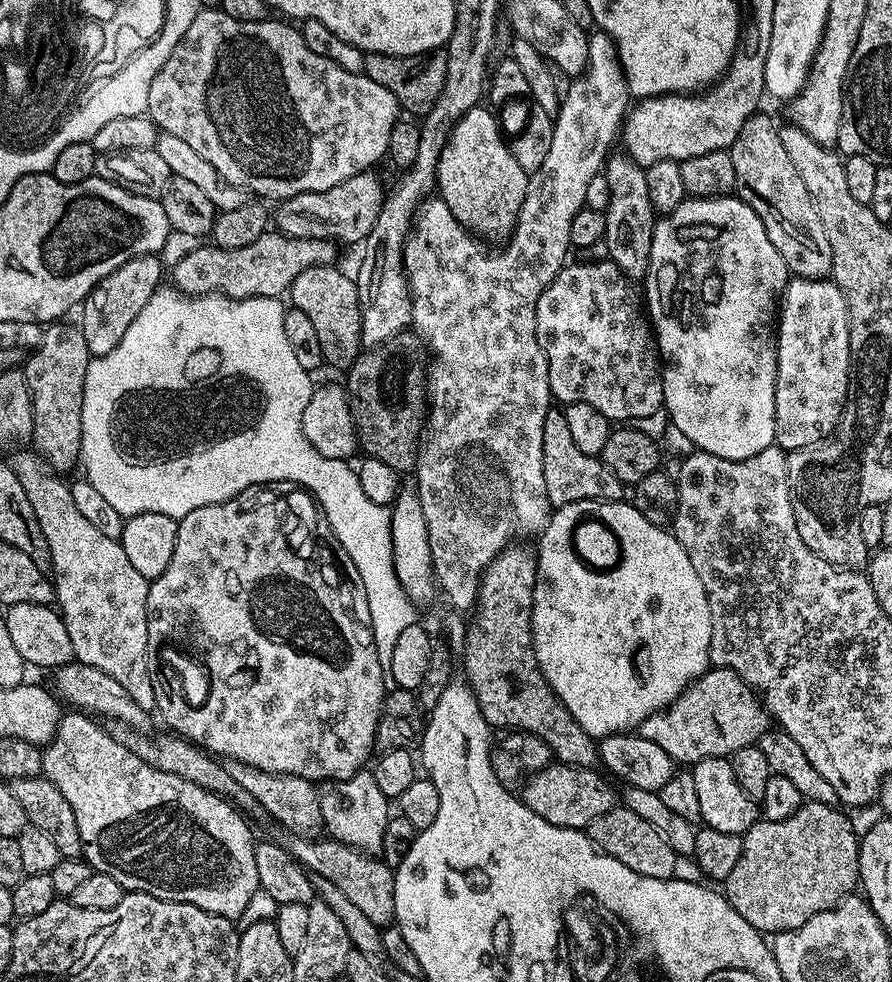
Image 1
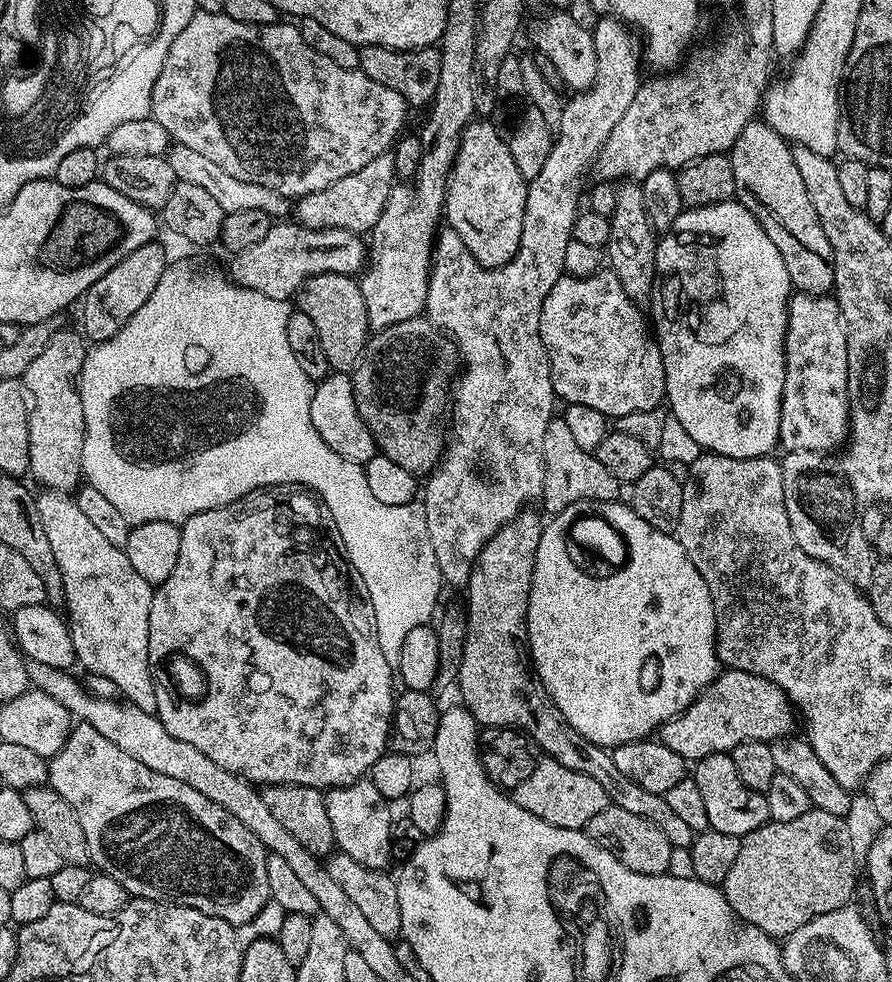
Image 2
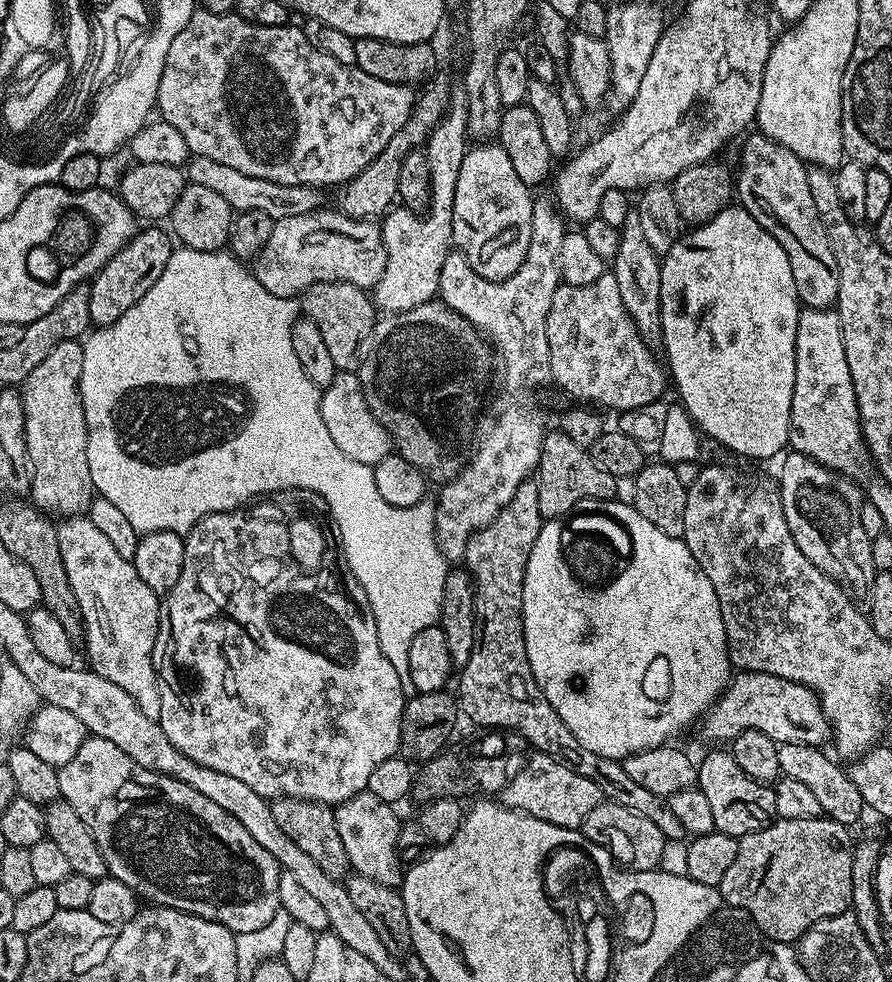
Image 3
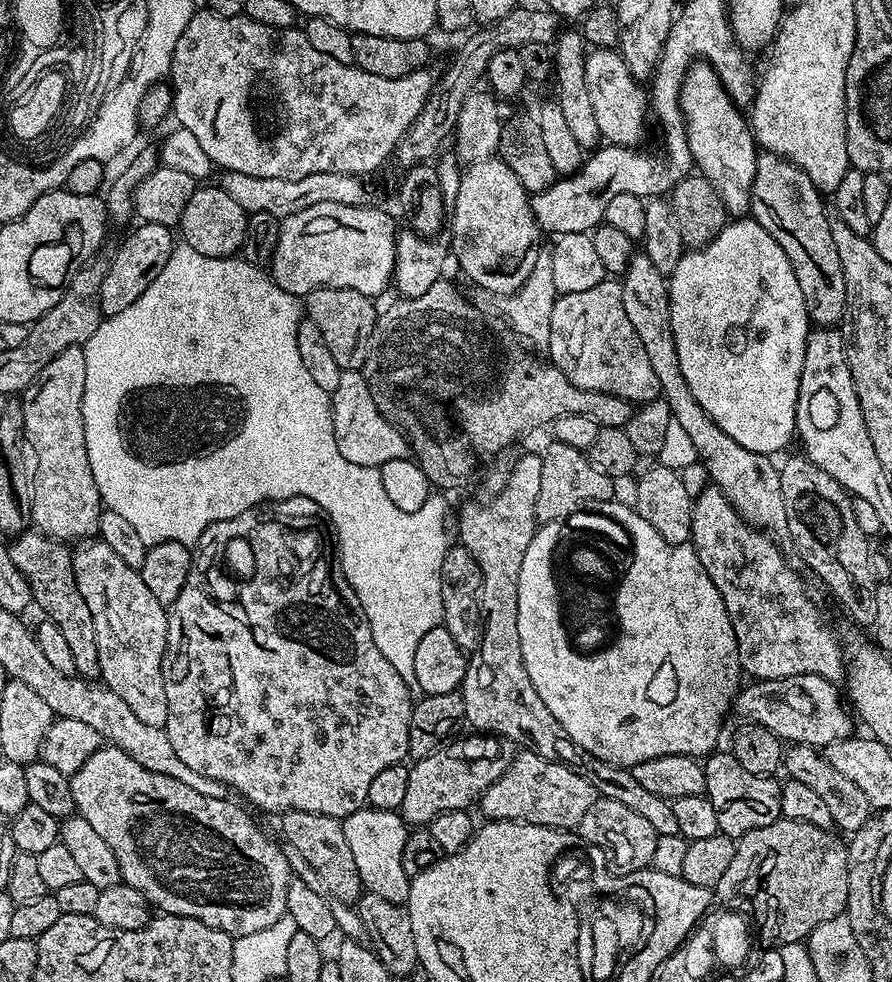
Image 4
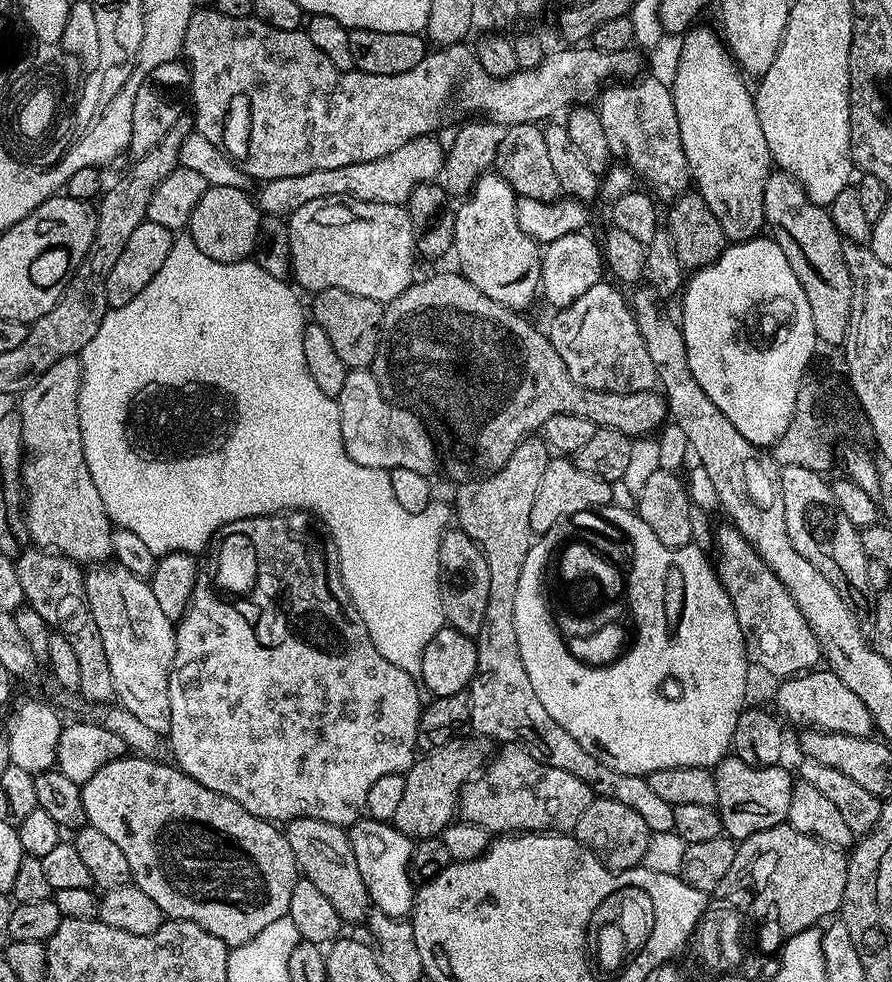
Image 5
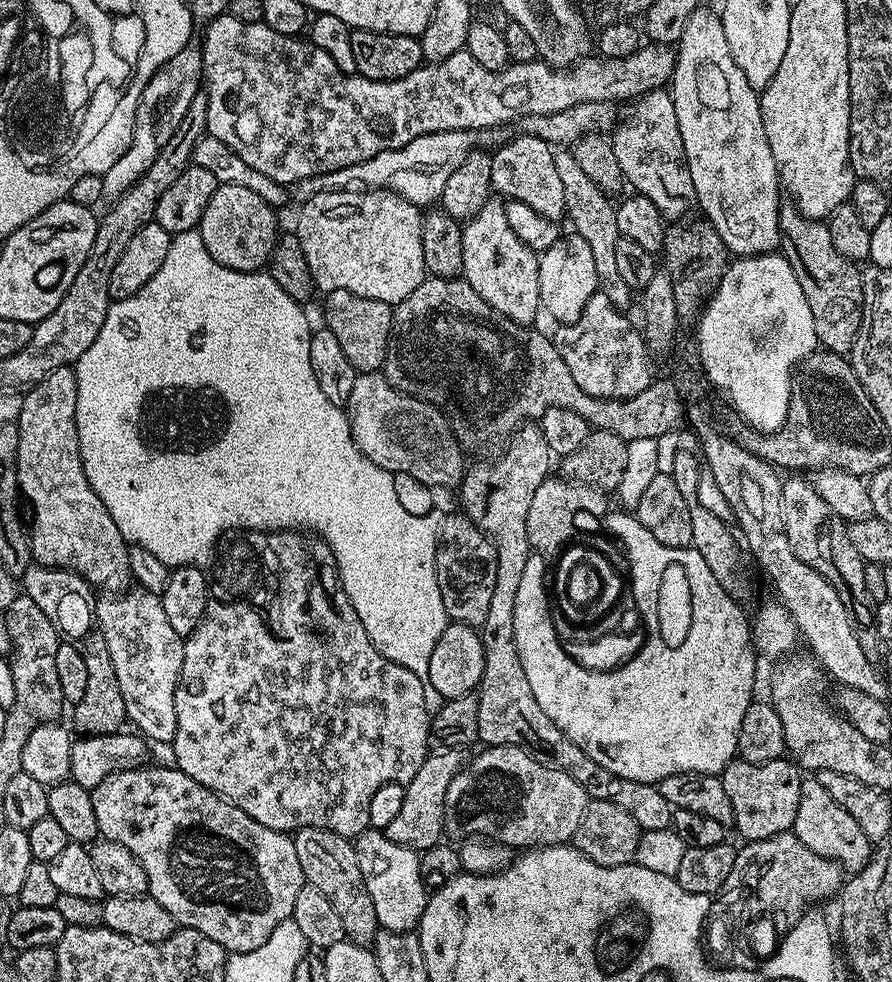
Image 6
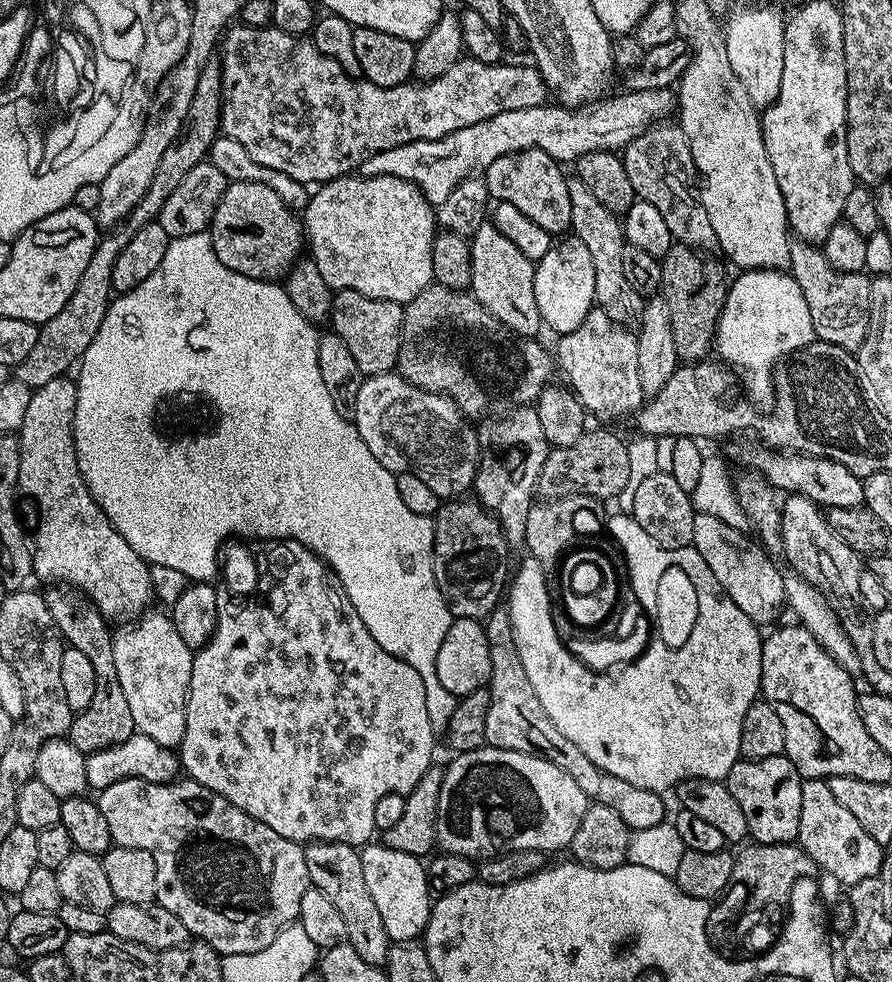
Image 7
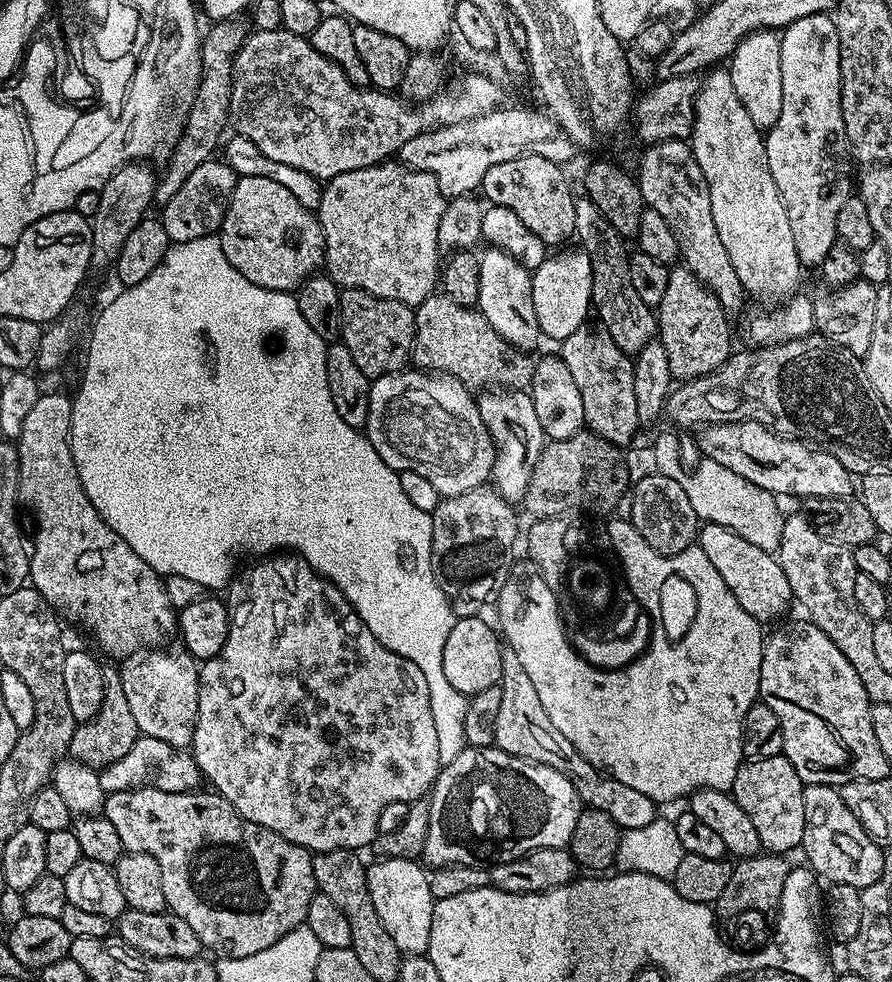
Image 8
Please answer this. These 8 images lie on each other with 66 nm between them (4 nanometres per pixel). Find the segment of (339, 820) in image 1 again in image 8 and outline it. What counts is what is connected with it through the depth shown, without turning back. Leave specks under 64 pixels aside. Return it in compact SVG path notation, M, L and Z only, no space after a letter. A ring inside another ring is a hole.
M380 858L377 864L369 863L368 889L370 902L382 918L382 926L394 938L394 946L404 956L422 956L427 953L430 942L430 922L434 918L436 899L430 894L428 872L423 863L406 858Z

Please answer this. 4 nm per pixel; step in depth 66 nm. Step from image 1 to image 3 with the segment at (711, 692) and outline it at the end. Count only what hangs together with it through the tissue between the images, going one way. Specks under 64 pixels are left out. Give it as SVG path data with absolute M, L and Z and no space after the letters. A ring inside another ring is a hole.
M737 671L729 679L728 687L717 696L712 707L704 713L698 729L708 740L731 740L745 728L762 730L778 746L781 744L823 745L829 739L828 719L820 699L806 686L778 678L765 672Z

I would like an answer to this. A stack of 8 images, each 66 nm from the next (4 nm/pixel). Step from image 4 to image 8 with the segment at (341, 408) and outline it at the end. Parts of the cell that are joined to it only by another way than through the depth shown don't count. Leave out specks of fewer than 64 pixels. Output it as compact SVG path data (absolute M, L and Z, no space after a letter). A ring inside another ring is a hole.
M409 370L392 372L388 376L375 377L368 385L368 413L366 414L366 422L363 431L368 437L370 446L374 446L374 450L378 450L378 454L382 458L382 462L386 462L386 466L390 466L394 471L413 472L414 474L422 474L422 478L427 478L434 485L434 490L438 490L440 497L457 496L458 494L466 494L466 490L474 490L489 483L492 467L494 466L494 458L496 457L496 445L492 443L492 435L486 430L486 426L482 422L482 414L480 413L479 403L474 399L473 393L469 391L466 385L457 379L456 376L445 376L443 374L429 374L424 370Z

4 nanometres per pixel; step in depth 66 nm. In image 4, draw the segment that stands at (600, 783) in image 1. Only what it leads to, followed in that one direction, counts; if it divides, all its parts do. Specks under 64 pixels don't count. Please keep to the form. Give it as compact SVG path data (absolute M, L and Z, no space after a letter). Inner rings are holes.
M520 750L512 759L512 765L506 770L506 774L502 774L502 778L494 782L494 786L490 786L480 795L478 808L485 812L488 820L517 820L523 824L572 830L582 822L582 814L586 814L590 806L594 806L597 798L598 793L594 790L594 786L590 786L590 782L586 782L582 774L574 774L574 770L553 760L542 758L534 751Z

